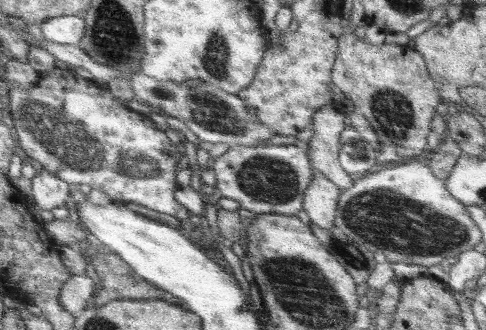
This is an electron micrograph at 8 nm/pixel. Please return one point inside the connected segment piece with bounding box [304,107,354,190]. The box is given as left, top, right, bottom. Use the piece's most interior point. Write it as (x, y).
(322, 149)

